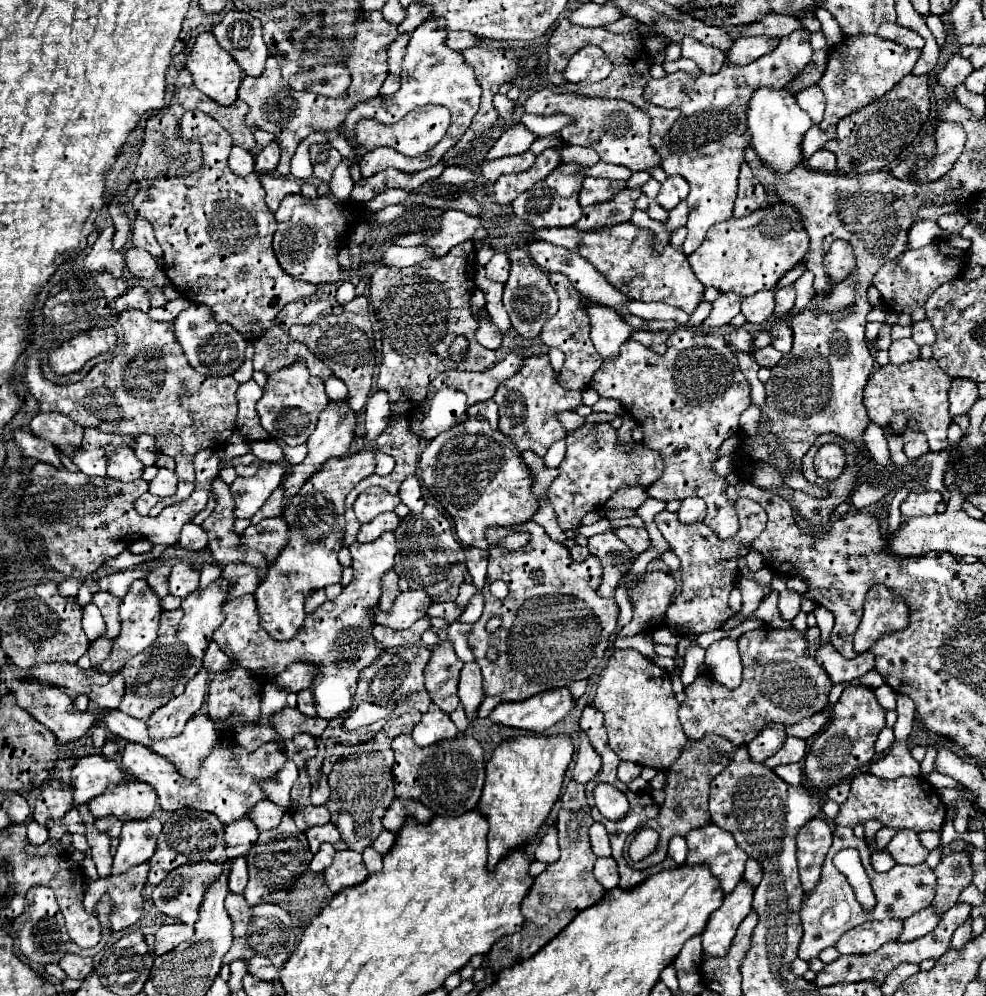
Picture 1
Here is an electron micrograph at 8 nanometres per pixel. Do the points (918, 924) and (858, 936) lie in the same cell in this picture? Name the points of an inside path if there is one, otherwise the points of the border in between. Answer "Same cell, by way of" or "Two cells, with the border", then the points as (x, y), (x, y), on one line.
Two cells, with the border (898, 940), (898, 938), (901, 936), (901, 933), (903, 932), (904, 920)

